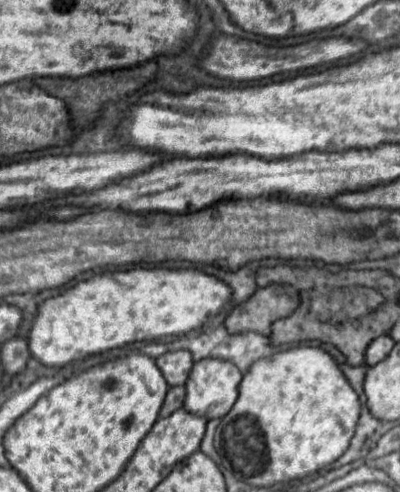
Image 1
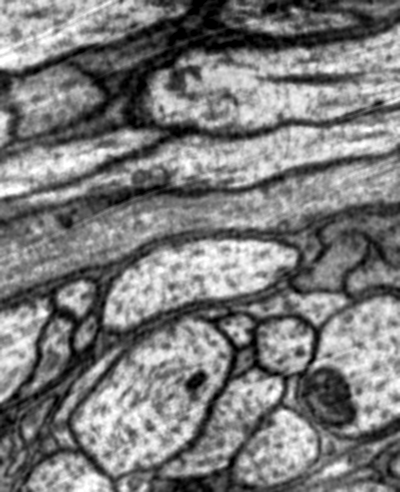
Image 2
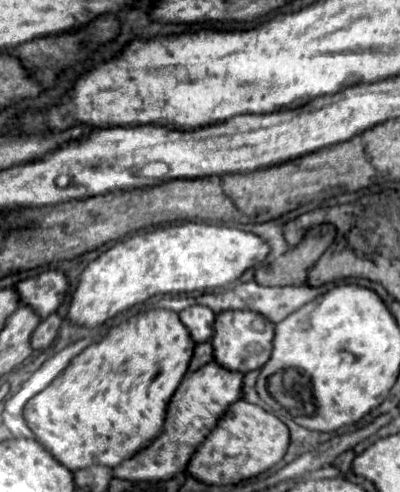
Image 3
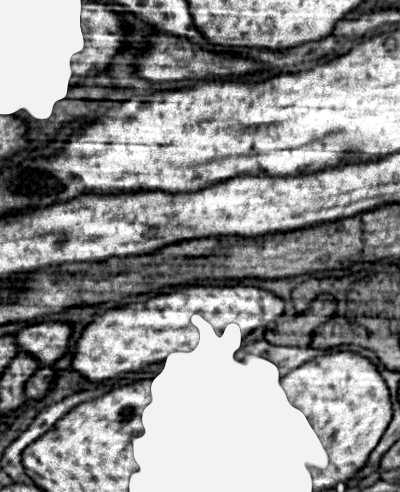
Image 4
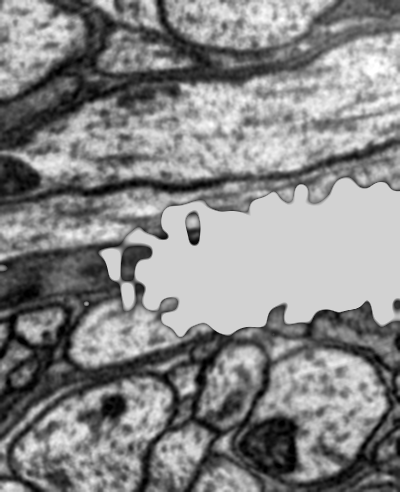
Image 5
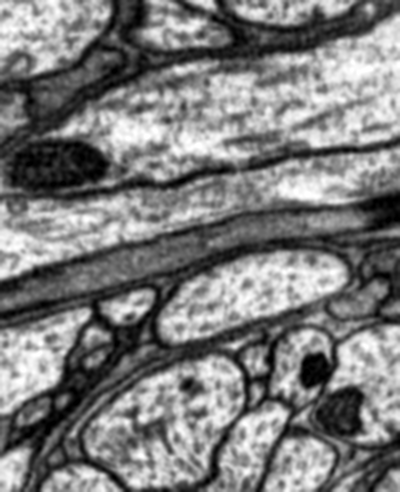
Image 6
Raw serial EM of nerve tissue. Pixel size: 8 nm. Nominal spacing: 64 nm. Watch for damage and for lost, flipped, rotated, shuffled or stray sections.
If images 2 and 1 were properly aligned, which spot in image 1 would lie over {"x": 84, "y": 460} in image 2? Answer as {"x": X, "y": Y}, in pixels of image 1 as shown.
{"x": 17, "y": 478}

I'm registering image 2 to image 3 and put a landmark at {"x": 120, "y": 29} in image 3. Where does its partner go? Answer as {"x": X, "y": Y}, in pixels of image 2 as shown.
{"x": 164, "y": 33}

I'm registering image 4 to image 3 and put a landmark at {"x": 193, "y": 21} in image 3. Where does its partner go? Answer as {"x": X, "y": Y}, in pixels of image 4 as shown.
{"x": 194, "y": 80}

